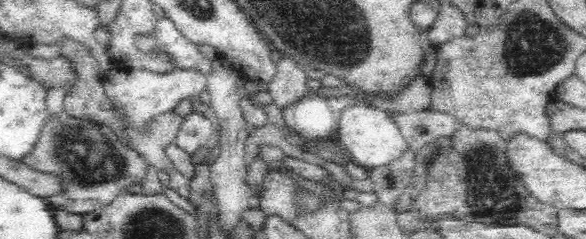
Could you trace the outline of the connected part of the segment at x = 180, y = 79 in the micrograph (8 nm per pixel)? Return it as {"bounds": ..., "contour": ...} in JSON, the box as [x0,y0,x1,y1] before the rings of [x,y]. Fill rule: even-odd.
{"bounds":[105,68,207,124],"contour":[[[111,68],[105,78],[105,90],[107,90],[109,100],[117,102],[129,114],[131,120],[135,120],[137,124],[143,124],[145,120],[153,116],[173,112],[175,106],[185,98],[187,100],[199,98],[199,94],[207,90],[207,80],[195,70],[175,70],[167,76],[159,76],[159,74],[151,74],[143,70],[117,72],[115,68]]]}

